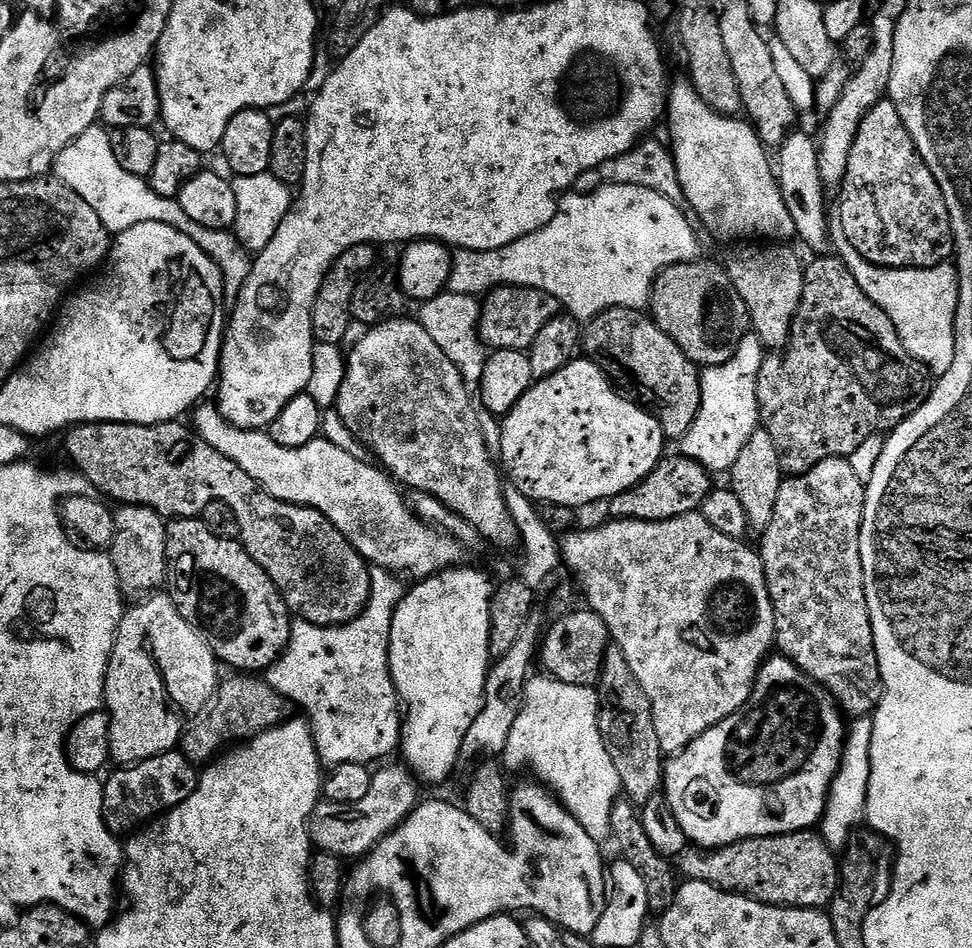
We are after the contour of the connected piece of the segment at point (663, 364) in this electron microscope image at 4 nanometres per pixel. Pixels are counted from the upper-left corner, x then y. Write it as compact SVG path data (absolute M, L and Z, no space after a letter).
M608 308L587 321L582 332L582 352L608 379L627 390L660 420L665 437L678 442L694 426L702 402L701 369L666 334L647 311L639 308Z

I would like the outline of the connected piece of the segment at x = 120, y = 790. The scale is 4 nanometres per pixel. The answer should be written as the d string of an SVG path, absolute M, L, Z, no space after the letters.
M180 750L167 751L141 764L120 766L115 770L117 772L109 780L103 781L102 810L106 826L117 838L135 833L141 826L186 802L186 798L190 798L190 794L194 794L199 786L201 777L197 765L187 760Z

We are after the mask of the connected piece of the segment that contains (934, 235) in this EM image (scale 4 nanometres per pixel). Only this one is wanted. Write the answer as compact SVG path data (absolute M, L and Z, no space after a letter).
M880 100L866 114L854 146L850 150L850 162L846 162L844 182L838 189L840 216L838 222L850 238L850 246L862 254L862 258L879 268L936 268L953 259L956 239L952 236L952 219L942 194L942 186L930 174L930 166L918 154L910 130L902 122L894 102Z

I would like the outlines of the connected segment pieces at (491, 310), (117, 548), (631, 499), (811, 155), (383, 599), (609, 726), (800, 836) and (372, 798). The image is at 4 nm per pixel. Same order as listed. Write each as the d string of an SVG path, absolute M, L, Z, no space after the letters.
M511 286L493 288L482 300L480 338L489 349L505 348L522 352L531 349L534 338L538 338L538 334L542 334L546 322L561 315L561 312L560 300L546 294L546 290Z
M126 504L115 509L116 535L110 555L120 579L120 589L129 601L147 598L165 587L168 579L168 524L153 508Z
M683 454L669 455L638 486L607 501L608 516L614 520L649 520L662 522L687 512L703 509L704 500L714 487L713 473Z
M796 130L789 135L782 145L782 153L796 168L804 168L804 172L780 172L780 193L786 202L786 210L790 210L790 218L794 218L796 235L799 243L813 248L816 254L824 254L830 248L830 219L828 220L828 200L822 182L822 174L818 170L818 154L820 149L817 141L806 133Z
M372 568L372 593L368 599L368 607L364 609L363 614L358 618L354 618L348 624L339 624L338 626L330 626L323 628L317 624L311 624L305 620L297 619L292 625L292 634L288 649L281 656L280 660L268 667L266 679L268 684L282 694L285 700L293 705L301 704L308 711L307 719L310 721L312 729L312 737L316 740L316 752L320 755L321 765L335 766L337 764L345 764L346 762L354 762L355 764L371 765L372 760L380 760L383 756L388 756L392 751L399 749L402 744L402 701L396 693L396 683L392 681L392 671L390 670L390 662L388 661L388 651L390 650L390 630L394 622L394 614L396 607L402 602L406 588L400 585L401 581L397 579L393 573L387 572L385 568Z
M609 647L604 656L598 695L602 701L600 733L614 762L614 770L618 770L623 795L633 805L642 806L650 798L661 795L666 754L660 748L658 730L654 730L650 698L646 698L646 690L642 690L638 678L634 678L634 670L630 670L630 662L626 662L626 654L622 654L620 648Z
M812 830L759 836L711 850L692 846L680 853L678 863L681 877L701 880L724 892L736 892L739 896L783 908L827 909L840 886L837 853Z
M392 764L381 772L373 771L372 789L370 794L366 794L366 798L362 798L362 802L317 804L314 814L308 817L308 833L312 835L313 845L321 852L329 852L340 857L341 861L356 862L367 856L374 846L378 846L382 838L389 836L416 809L421 799L421 785L417 777L411 768L400 764Z

